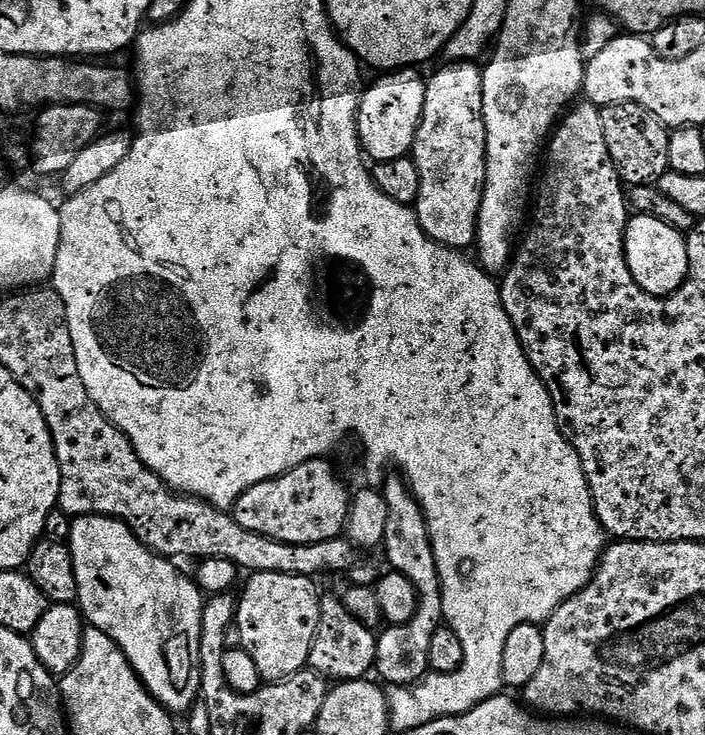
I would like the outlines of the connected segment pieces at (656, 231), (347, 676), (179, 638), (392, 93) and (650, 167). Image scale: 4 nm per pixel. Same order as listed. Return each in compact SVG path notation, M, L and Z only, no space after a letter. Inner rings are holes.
M633 215L624 232L624 253L630 274L652 296L671 296L688 279L688 241L685 233L653 216Z
M325 595L320 602L318 634L310 650L308 668L332 682L365 679L376 666L376 637L373 629L362 626L362 622L358 622L358 618L346 610L339 595Z
M78 516L73 519L72 533L67 541L72 557L74 558L74 574L78 578L78 607L87 623L91 627L102 630L114 638L114 642L126 654L132 669L140 676L140 680L148 688L148 693L155 700L167 708L173 714L187 713L192 705L196 703L201 695L200 691L200 635L202 634L202 610L204 609L205 593L201 592L196 585L195 579L191 575L183 576L175 568L173 561L167 556L159 556L157 552L152 551L148 545L141 542L137 536L128 529L128 525L116 520L112 516Z
M392 70L363 89L360 109L356 112L356 129L361 149L369 161L390 162L411 153L426 102L426 80L416 72L419 71Z
M605 104L600 108L602 114L602 130L606 133L606 150L610 150L610 158L618 170L621 181L625 185L638 184L655 185L669 171L668 167L668 137L669 129L650 110L637 104Z

